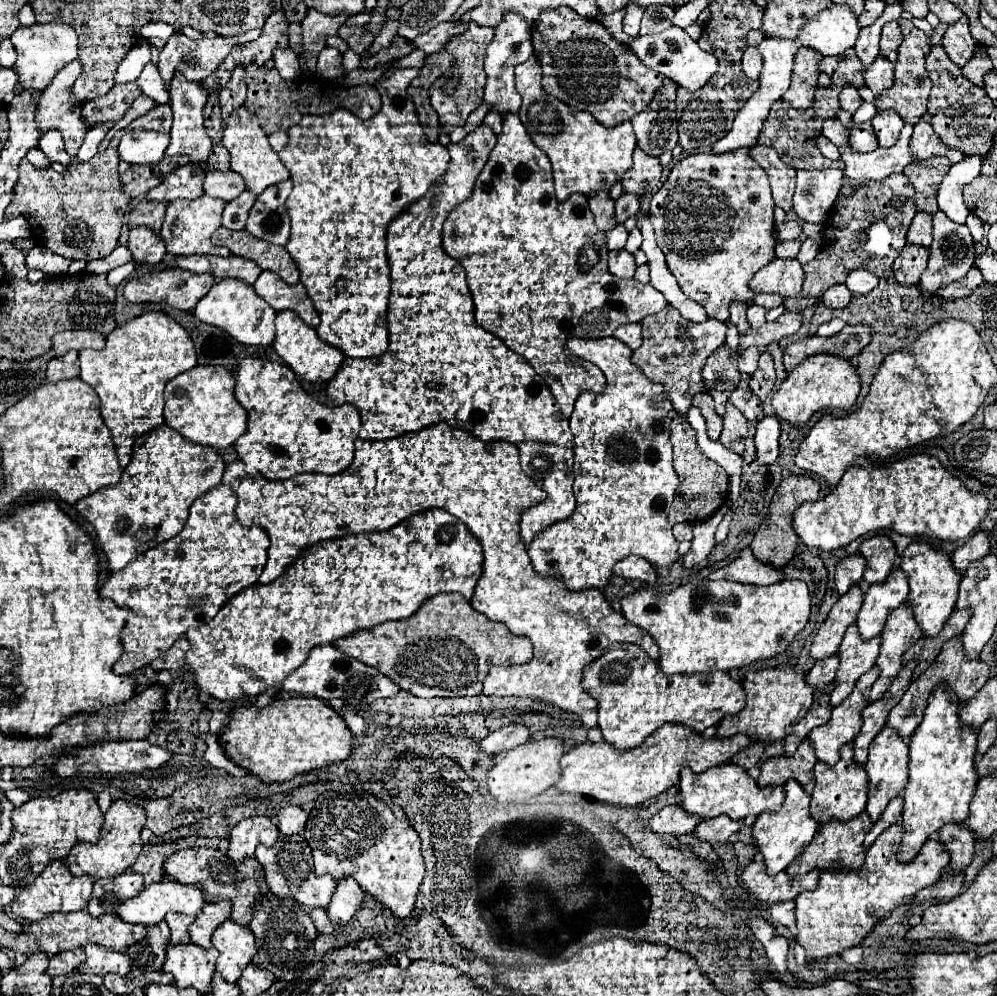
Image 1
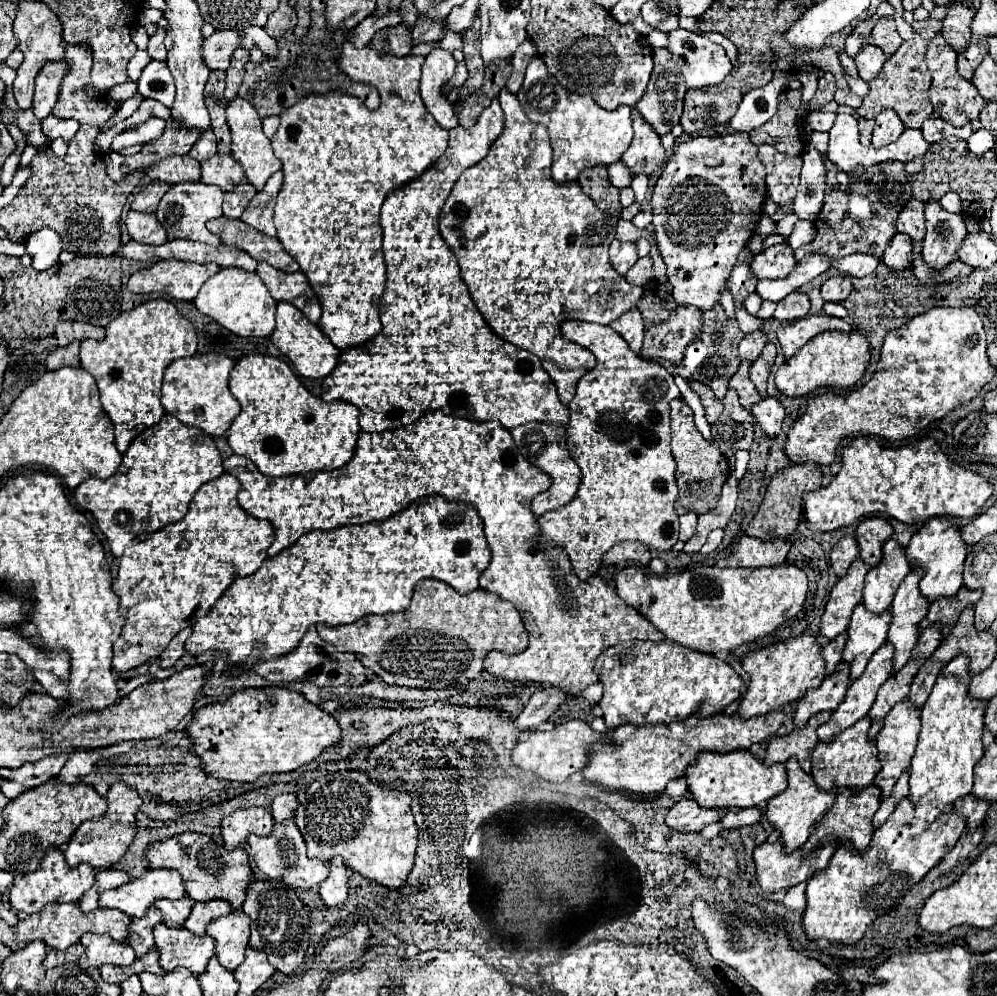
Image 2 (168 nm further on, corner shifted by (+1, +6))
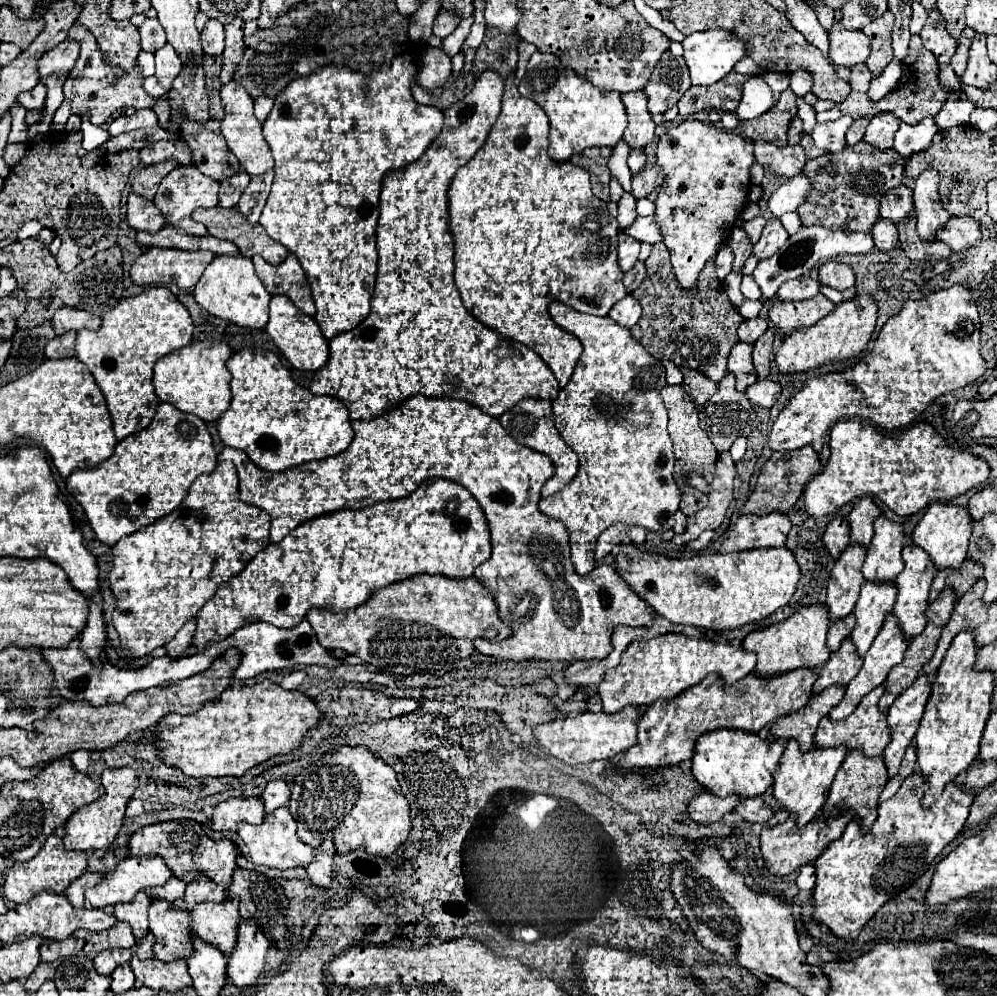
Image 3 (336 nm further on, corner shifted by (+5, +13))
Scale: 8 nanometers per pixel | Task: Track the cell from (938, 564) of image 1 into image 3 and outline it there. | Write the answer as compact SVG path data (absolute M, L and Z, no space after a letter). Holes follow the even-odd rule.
M936 501L936 503L930 503L924 517L916 525L912 541L914 541L914 545L922 547L932 557L936 569L958 569L958 565L962 565L962 561L966 559L966 553L968 553L968 539L972 533L972 523L974 521L966 507Z

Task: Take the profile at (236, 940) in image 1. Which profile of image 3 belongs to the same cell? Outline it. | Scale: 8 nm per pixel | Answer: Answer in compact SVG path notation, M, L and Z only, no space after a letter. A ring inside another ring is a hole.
M224 899L222 903L200 903L190 911L192 931L224 955L234 951L238 921L238 901L234 899Z

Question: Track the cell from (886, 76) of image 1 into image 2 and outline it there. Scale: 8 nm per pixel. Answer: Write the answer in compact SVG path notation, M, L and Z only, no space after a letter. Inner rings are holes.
M866 44L854 56L854 62L856 62L856 68L858 68L860 78L866 80L866 82L870 82L882 70L882 66L886 62L886 54L876 44Z

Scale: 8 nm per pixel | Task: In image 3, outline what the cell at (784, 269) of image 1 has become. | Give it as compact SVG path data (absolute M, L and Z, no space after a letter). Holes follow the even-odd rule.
M770 217L766 227L762 229L762 235L758 239L758 243L754 243L754 249L752 249L752 255L760 261L760 259L768 259L772 257L784 243L786 243L786 229L782 227L780 219L776 217Z

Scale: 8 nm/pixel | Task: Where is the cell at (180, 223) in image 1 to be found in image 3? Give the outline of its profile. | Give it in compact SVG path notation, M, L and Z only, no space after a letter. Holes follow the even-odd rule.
M186 165L186 167L176 167L172 169L160 183L160 189L154 197L154 205L162 211L164 219L170 225L176 225L180 229L184 229L190 235L206 235L206 227L202 223L192 221L192 211L198 207L216 207L218 205L218 189L220 183L202 175L194 165Z

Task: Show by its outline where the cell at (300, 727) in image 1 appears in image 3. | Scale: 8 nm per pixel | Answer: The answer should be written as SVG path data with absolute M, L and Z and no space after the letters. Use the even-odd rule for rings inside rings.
M268 679L252 687L230 687L220 695L218 701L206 703L200 711L192 713L190 717L172 713L162 717L162 721L158 721L156 731L158 757L170 767L178 767L188 777L240 777L254 765L266 761L268 757L290 753L292 749L300 747L304 735L318 725L318 719L318 707L308 697L304 697L300 691L286 691Z

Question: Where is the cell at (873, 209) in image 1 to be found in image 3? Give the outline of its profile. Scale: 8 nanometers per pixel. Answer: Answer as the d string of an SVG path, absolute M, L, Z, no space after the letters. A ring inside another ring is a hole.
M866 141L846 147L838 153L824 153L816 159L808 159L804 175L810 177L810 197L796 209L802 225L820 223L828 229L846 231L870 231L874 221L880 217L880 199L884 193L900 185L904 175L904 157L894 149L880 151Z

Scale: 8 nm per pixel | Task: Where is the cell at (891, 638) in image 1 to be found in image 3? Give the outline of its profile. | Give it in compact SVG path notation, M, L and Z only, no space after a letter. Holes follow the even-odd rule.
M906 545L902 557L904 571L894 581L898 587L894 615L900 619L900 627L906 637L914 639L926 627L928 593L936 569L930 565L930 557L926 557L926 553L922 553L916 545Z

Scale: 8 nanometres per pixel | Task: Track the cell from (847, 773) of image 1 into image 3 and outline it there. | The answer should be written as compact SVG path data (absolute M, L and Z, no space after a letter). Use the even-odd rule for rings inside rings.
M884 687L872 689L868 695L864 695L864 699L856 707L856 711L850 717L842 719L842 721L834 721L830 717L824 717L820 721L820 725L818 725L814 745L816 747L838 747L838 745L846 745L848 749L862 749L866 753L866 757L882 755L884 749L886 749L886 745L890 743L890 729L886 725L886 715L878 709L878 699L882 695L884 695Z

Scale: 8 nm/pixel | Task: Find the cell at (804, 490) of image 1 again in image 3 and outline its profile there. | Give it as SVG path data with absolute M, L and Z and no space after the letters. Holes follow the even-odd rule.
M806 445L802 449L796 449L796 451L778 451L778 453L772 453L772 457L764 463L764 467L762 467L762 471L758 475L754 493L742 505L740 511L744 515L748 515L748 513L756 513L756 515L766 513L768 515L772 511L788 513L794 507L794 503L798 501L798 497L802 495L804 485L808 483L808 479L818 475L820 469L822 469L822 463L818 459L818 453L810 445Z

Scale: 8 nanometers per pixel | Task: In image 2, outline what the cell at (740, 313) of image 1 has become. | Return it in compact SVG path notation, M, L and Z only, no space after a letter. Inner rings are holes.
M746 248L738 256L738 264L734 266L734 270L730 272L730 278L728 278L728 288L730 288L738 308L744 306L744 300L746 300L746 296L750 296L750 292L756 292L756 278L750 272L750 258L752 258L752 252Z

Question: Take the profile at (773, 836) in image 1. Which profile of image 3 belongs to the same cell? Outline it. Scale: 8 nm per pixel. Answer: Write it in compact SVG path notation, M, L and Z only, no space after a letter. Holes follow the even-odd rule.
M790 739L786 743L780 765L774 771L774 779L776 779L774 781L774 797L784 805L786 811L798 815L798 821L796 821L798 827L804 827L806 823L810 823L818 815L822 805L826 803L834 775L840 769L842 761L846 759L846 753L848 753L848 749L844 745L826 747L826 749L812 749L808 753L802 753L794 739Z

